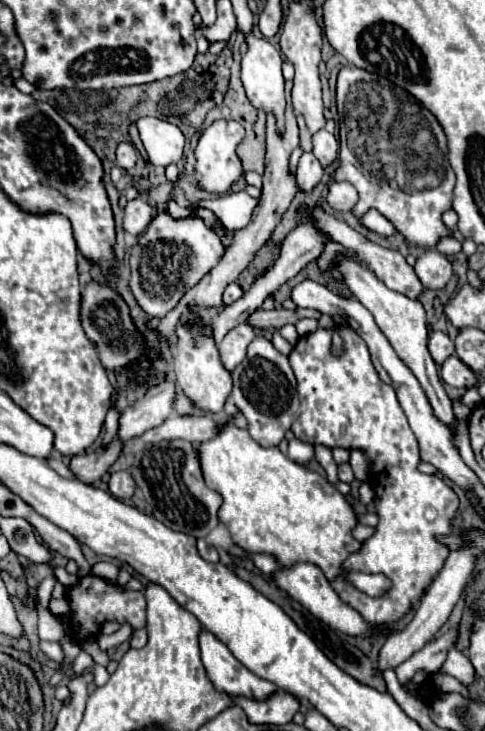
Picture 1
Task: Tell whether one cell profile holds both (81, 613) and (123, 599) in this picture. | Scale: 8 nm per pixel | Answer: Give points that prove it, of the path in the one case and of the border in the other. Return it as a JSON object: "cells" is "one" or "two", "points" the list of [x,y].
{"cells":"one","points":[[101,606]]}

